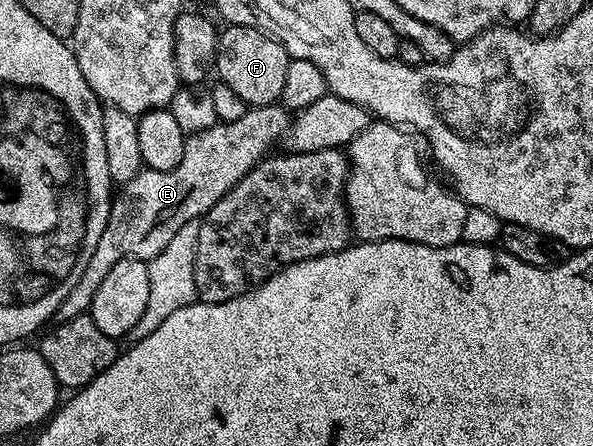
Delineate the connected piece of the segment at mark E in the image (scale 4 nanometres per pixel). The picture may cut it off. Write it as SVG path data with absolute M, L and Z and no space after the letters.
M280 103L246 108L235 123L218 121L206 130L188 134L179 167L171 171L142 168L135 179L120 186L109 207L107 227L103 227L103 235L99 235L99 243L95 243L95 251L91 259L87 259L83 275L79 275L79 283L75 283L63 303L59 303L56 320L63 322L86 316L92 310L99 283L103 283L107 271L111 271L119 259L137 257L148 263L171 243L179 227L204 217L208 209L215 207L227 191L235 188L261 162L276 141L278 144L284 138L290 120L290 110Z

